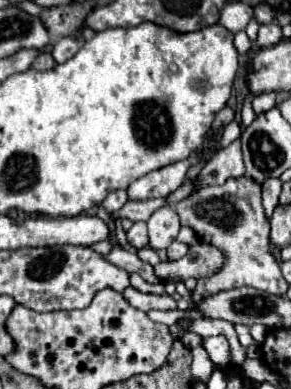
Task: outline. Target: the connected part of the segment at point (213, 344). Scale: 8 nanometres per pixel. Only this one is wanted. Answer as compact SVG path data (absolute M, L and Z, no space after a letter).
M211 336L211 338L205 338L205 344L203 344L209 352L209 358L213 360L215 368L225 368L229 364L229 344L227 344L227 338L225 336Z

